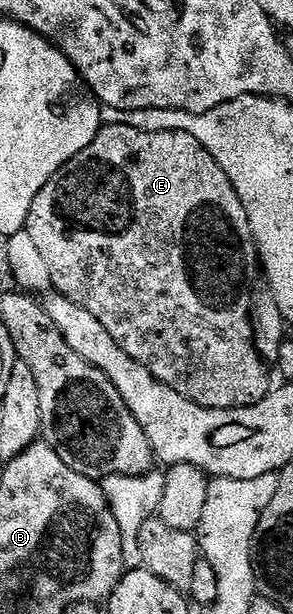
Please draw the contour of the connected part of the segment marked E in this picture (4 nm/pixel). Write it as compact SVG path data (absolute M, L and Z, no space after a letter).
M109 123L100 126L97 137L93 137L93 141L89 141L89 145L85 145L85 149L81 149L81 153L77 153L77 157L70 159L44 185L41 193L37 193L37 197L29 209L29 217L27 218L25 229L29 233L29 237L33 237L33 242L37 245L37 250L39 250L45 262L49 265L52 288L58 294L64 295L69 301L73 301L77 305L89 309L89 313L93 313L93 317L97 317L97 321L101 321L101 325L105 325L105 329L109 329L109 337L113 337L113 341L117 341L117 345L121 349L125 349L125 353L129 353L129 357L133 357L133 361L137 361L143 367L147 367L149 373L153 373L153 377L157 377L157 381L169 385L169 389L181 393L181 397L185 397L202 407L225 409L228 411L234 407L252 407L253 405L257 405L257 401L264 399L273 390L271 375L267 372L270 371L268 364L264 363L262 357L257 353L255 342L253 341L253 329L251 328L251 297L253 287L250 287L247 282L254 277L255 271L257 275L261 264L259 261L259 252L255 246L255 238L249 225L249 217L241 205L241 197L237 197L237 189L233 189L229 177L225 177L225 169L221 169L221 165L217 165L215 158L205 149L205 145L201 145L201 141L197 141L197 137L193 137L184 131L146 131L145 129L133 129L133 125L113 125Z

